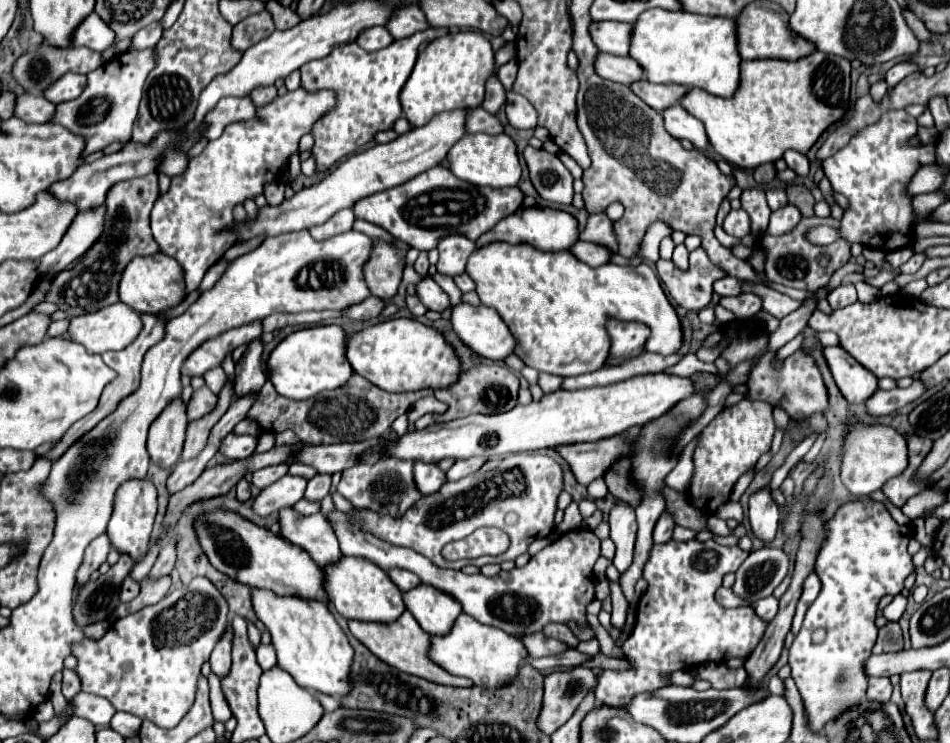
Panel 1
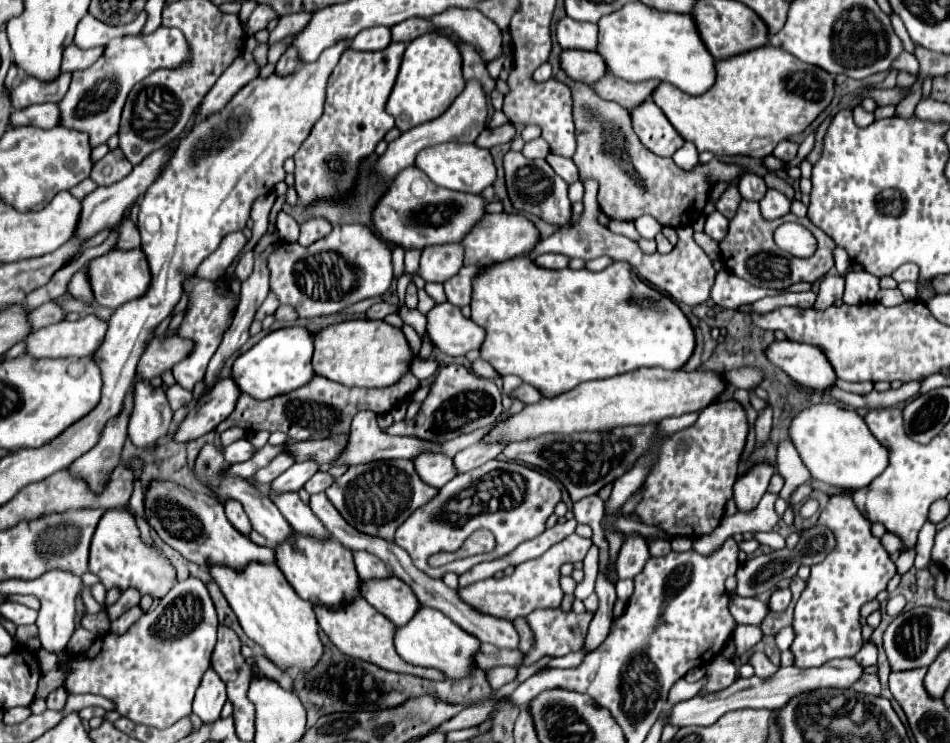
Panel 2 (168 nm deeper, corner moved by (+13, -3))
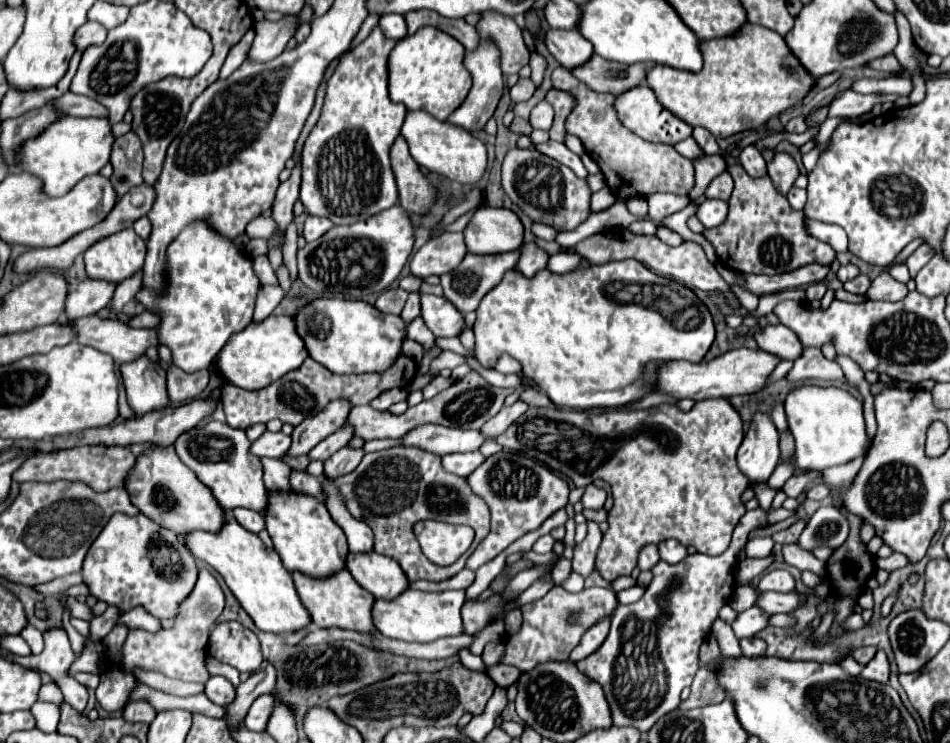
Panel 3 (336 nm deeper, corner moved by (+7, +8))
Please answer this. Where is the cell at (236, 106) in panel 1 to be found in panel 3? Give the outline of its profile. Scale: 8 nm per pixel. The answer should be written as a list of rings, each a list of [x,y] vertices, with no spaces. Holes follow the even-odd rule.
[[[284,15],[280,21],[256,21],[254,23],[254,43],[252,49],[248,53],[250,59],[254,61],[270,61],[274,57],[278,57],[288,41],[294,37],[296,29],[300,27],[300,19],[296,15]]]

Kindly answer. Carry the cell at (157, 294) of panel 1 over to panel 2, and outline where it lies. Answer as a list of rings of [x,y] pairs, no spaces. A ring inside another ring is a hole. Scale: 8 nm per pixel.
[[[136,248],[134,252],[108,252],[90,262],[90,284],[94,286],[96,304],[110,308],[112,312],[130,300],[142,298],[148,292],[150,282],[150,268],[140,248]]]

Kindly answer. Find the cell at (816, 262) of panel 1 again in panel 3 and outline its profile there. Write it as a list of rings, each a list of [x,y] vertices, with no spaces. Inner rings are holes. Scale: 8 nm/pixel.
[[[738,163],[728,165],[726,171],[734,179],[734,191],[728,199],[728,217],[724,225],[702,233],[716,249],[722,265],[740,273],[780,275],[814,261],[822,265],[830,265],[834,261],[836,251],[828,243],[822,243],[806,233],[804,213],[790,207],[788,199],[776,191],[768,175],[748,177],[744,167]]]

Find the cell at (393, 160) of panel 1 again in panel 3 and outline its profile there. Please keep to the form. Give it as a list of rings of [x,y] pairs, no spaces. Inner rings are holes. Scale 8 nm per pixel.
[[[480,39],[480,45],[474,51],[466,51],[464,67],[470,73],[474,73],[474,85],[472,85],[466,101],[448,117],[448,123],[456,123],[458,127],[464,127],[468,131],[478,131],[494,115],[498,101],[502,97],[504,79],[502,79],[502,69],[500,69],[500,49],[492,43],[492,39]]]

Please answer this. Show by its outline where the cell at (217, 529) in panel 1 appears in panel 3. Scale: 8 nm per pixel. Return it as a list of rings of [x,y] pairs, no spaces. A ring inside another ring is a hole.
[[[172,445],[150,447],[142,455],[138,455],[136,465],[128,471],[124,479],[124,489],[128,491],[130,501],[140,509],[140,513],[150,517],[158,525],[176,531],[178,535],[194,529],[216,533],[226,517],[224,509],[220,509],[216,501],[212,501],[208,489],[204,489],[198,477],[176,457]]]

